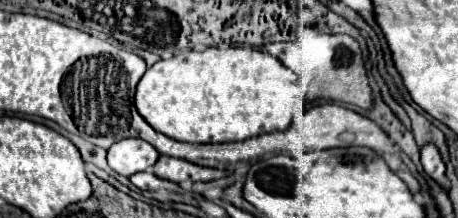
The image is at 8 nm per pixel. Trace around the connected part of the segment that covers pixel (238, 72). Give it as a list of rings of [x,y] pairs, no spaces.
[[[210,47],[206,51],[188,51],[154,63],[144,73],[144,77],[136,87],[134,105],[138,113],[144,117],[144,121],[152,129],[164,133],[166,137],[184,143],[188,141],[228,143],[228,141],[250,139],[254,135],[262,135],[270,131],[284,131],[290,125],[292,117],[302,111],[306,89],[308,87],[298,79],[294,71],[284,67],[278,59],[274,59],[268,53],[246,49],[246,47],[230,47],[230,49]]]

